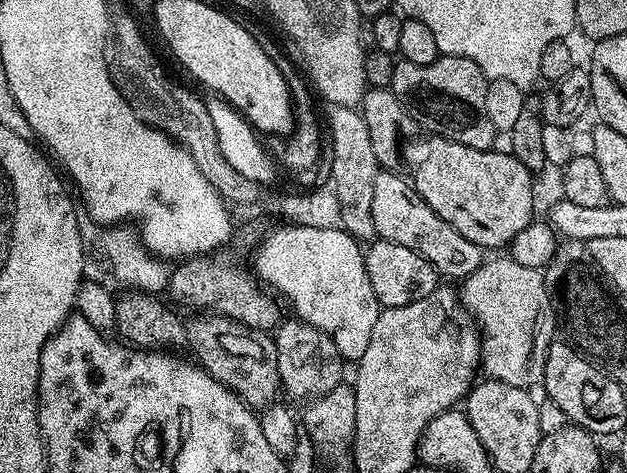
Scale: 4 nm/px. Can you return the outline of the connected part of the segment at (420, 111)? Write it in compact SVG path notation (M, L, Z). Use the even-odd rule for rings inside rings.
M439 56L432 64L399 61L389 89L402 102L411 119L427 130L427 135L447 138L468 148L488 150L495 145L496 131L485 108L487 76L471 58Z

